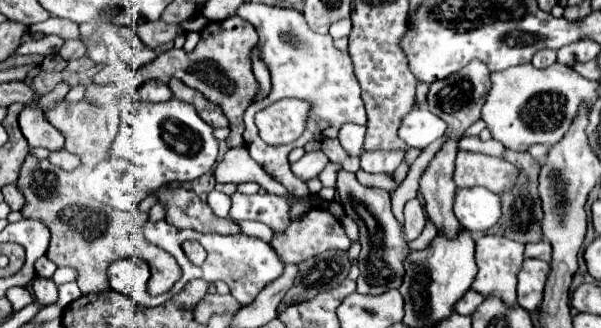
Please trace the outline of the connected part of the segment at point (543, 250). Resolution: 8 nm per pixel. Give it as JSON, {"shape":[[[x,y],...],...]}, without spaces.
{"shape":[[[548,241],[530,243],[530,245],[526,245],[524,255],[526,255],[526,257],[536,257],[536,259],[542,259],[542,261],[550,261],[552,249],[550,249],[550,243],[548,243]]]}

